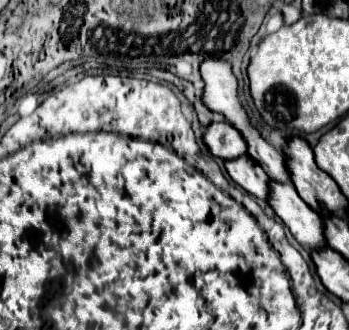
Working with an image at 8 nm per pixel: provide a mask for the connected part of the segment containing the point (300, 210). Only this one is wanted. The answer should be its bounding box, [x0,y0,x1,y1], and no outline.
[268,179,326,249]

